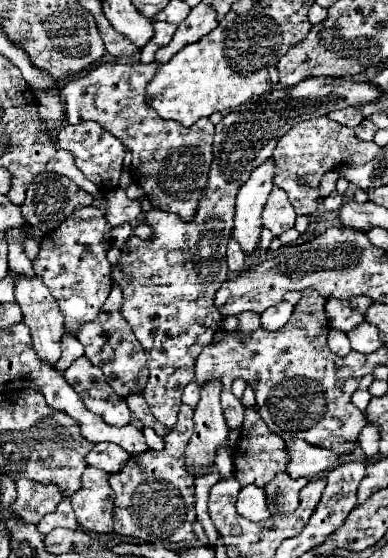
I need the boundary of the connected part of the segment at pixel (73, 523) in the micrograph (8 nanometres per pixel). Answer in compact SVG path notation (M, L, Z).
M63 500L53 514L43 516L43 520L37 524L37 530L41 534L49 534L53 528L59 528L59 526L61 528L77 528L79 526L77 520L75 520L75 514L71 510L69 500Z

